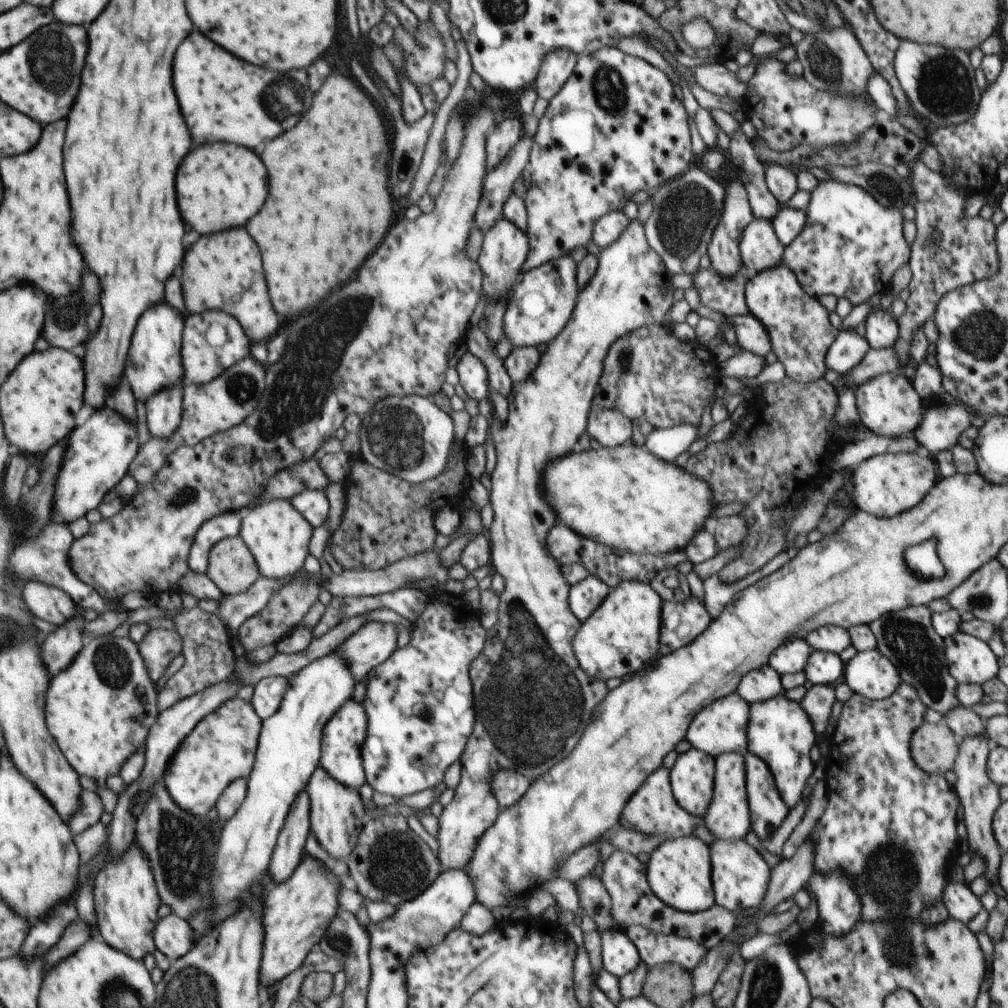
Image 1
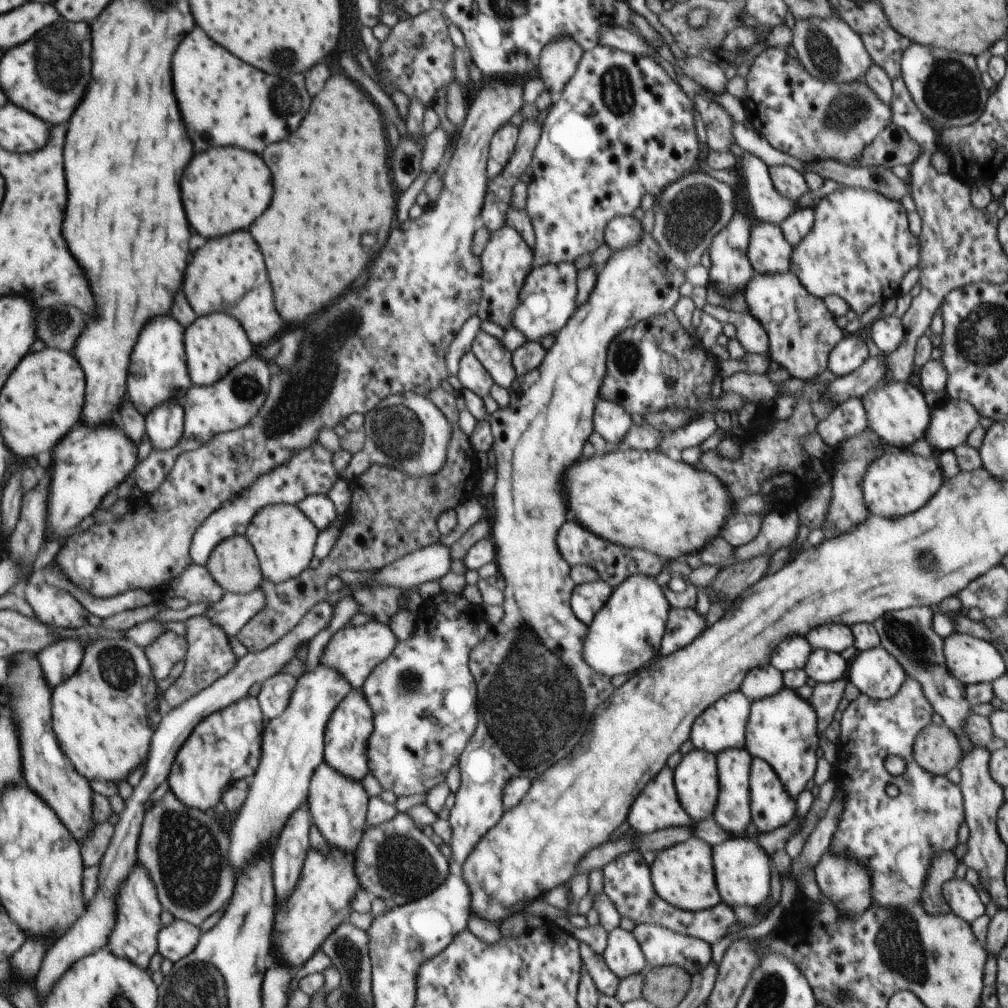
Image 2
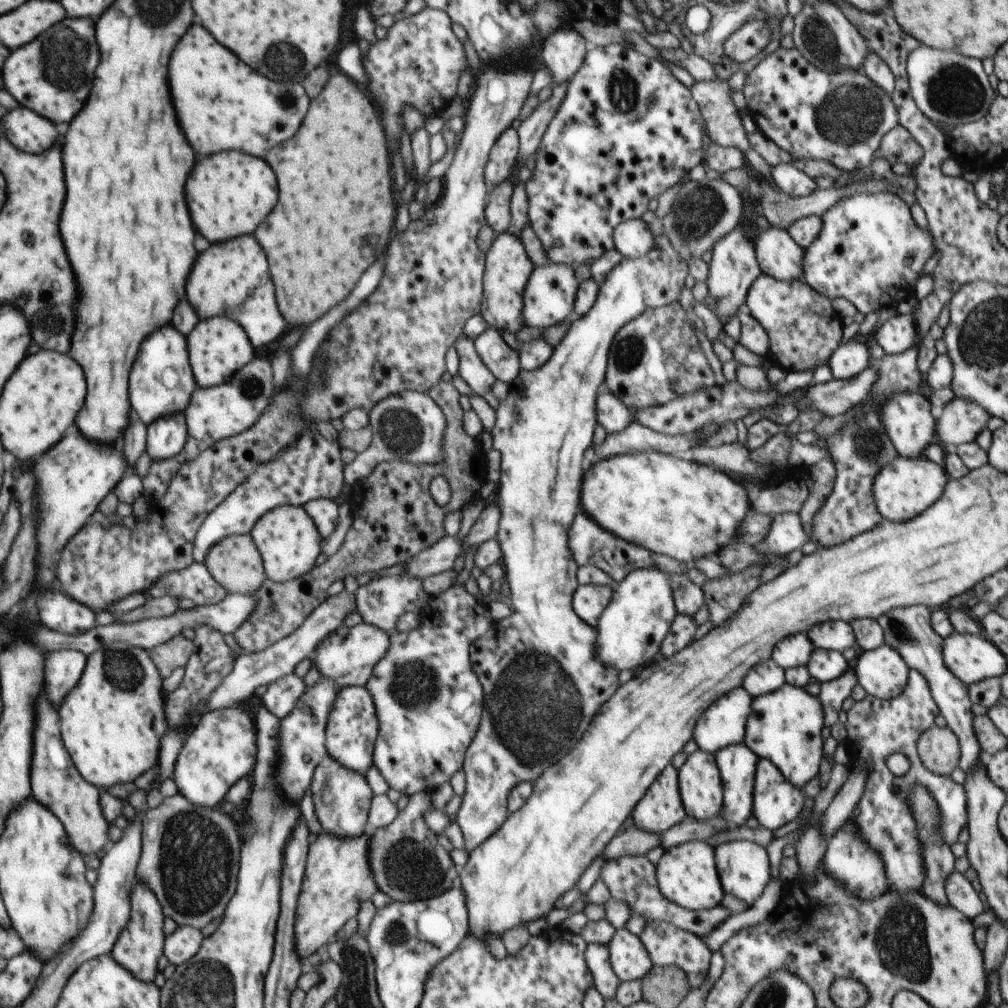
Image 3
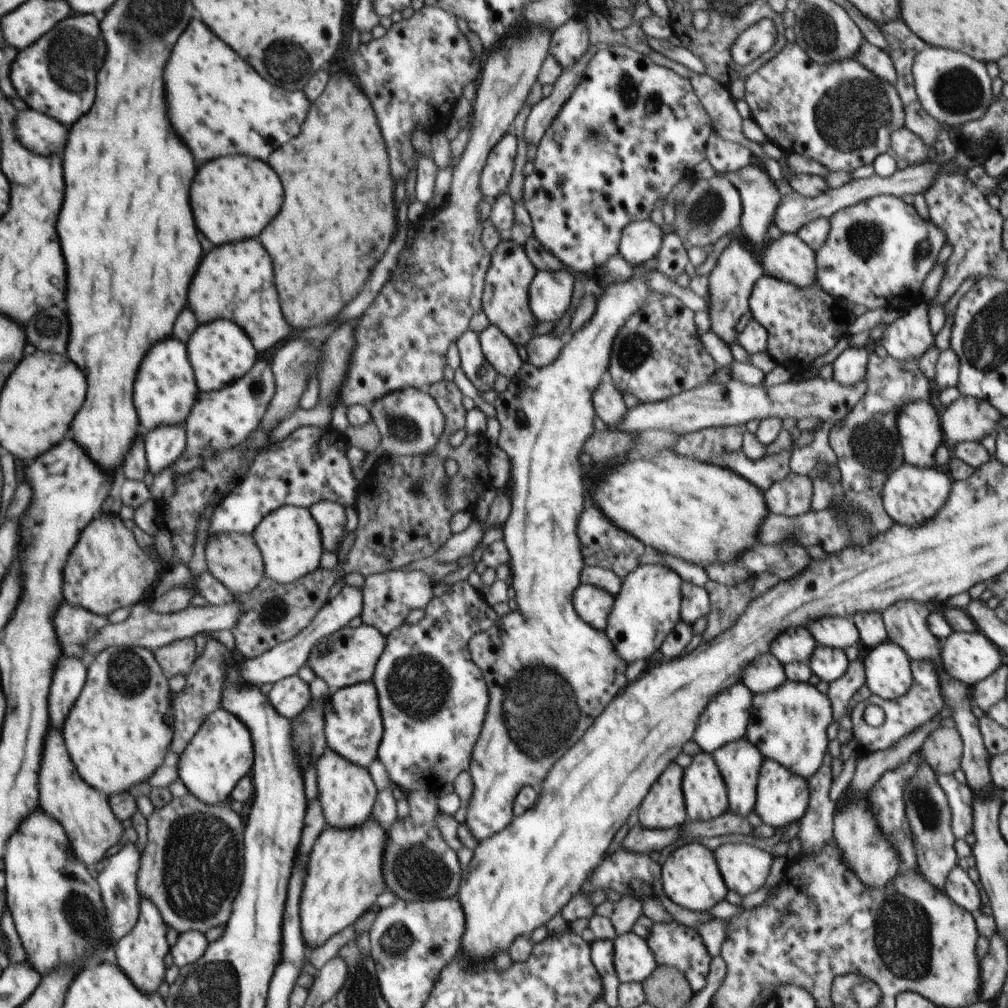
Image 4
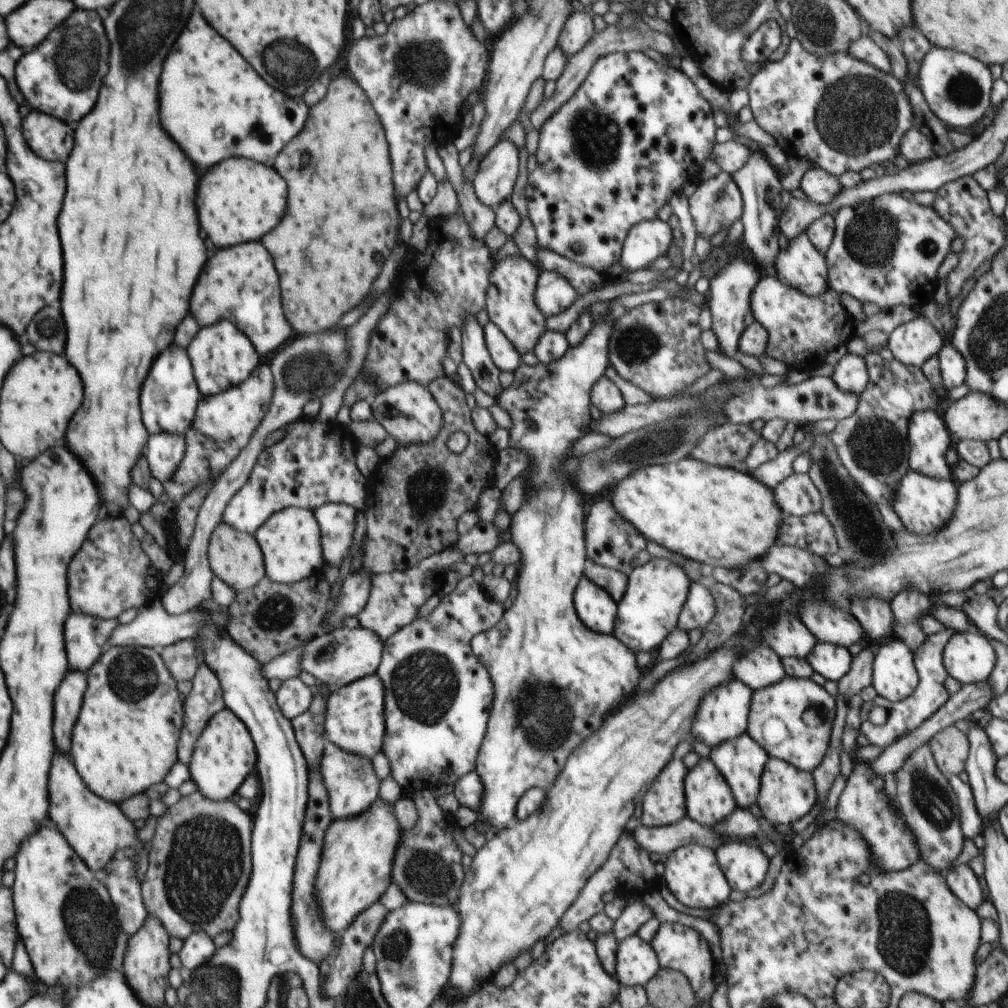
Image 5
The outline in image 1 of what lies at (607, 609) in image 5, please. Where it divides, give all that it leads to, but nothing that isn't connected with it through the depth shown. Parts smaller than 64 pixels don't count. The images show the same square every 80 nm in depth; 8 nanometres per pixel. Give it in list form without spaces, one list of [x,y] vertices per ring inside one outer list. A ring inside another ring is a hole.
[[[588,575],[570,587],[568,600],[571,611],[583,623],[603,603],[610,591],[602,579]]]

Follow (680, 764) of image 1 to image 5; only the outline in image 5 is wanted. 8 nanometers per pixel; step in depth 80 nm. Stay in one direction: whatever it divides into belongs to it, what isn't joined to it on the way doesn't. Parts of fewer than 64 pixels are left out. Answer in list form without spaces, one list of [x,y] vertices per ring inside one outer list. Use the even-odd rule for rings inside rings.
[[[701,758],[684,781],[687,815],[714,827],[737,809],[732,789],[711,759]]]

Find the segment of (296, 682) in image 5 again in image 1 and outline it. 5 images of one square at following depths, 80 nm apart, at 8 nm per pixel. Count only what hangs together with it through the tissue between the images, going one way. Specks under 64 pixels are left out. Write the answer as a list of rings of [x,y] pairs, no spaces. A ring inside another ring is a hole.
[[[283,676],[264,677],[255,684],[250,702],[262,720],[278,712],[288,687],[288,679]]]

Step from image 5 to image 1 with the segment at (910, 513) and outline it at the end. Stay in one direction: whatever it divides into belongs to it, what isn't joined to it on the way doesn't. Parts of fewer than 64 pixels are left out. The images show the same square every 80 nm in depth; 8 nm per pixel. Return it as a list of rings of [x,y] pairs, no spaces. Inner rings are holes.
[[[922,452],[884,453],[874,455],[861,462],[852,472],[852,502],[860,511],[877,517],[895,517],[914,508],[939,480],[937,465],[932,456]]]

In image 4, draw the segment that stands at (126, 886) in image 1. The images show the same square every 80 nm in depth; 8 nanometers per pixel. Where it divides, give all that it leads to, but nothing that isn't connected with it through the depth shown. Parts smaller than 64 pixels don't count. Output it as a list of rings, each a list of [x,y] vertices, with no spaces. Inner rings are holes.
[[[141,896],[140,916],[136,926],[126,936],[115,942],[115,954],[118,966],[124,970],[124,974],[136,984],[136,988],[149,994],[156,993],[158,986],[164,982],[164,956],[170,952],[166,942],[166,921],[156,904]]]

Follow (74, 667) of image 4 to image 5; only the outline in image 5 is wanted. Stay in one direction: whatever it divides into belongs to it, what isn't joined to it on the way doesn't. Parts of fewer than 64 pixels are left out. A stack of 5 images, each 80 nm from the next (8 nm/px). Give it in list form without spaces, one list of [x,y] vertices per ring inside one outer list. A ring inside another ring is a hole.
[[[70,672],[64,688],[60,688],[60,720],[56,720],[56,744],[60,744],[60,752],[70,750],[70,734],[82,708],[84,690],[86,674],[82,672]]]

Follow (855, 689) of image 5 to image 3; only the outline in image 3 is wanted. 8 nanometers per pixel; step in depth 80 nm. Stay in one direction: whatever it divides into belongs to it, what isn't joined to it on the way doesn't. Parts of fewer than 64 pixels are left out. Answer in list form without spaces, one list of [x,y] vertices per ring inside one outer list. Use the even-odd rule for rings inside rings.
[[[852,667],[848,668],[842,676],[821,684],[821,693],[818,696],[825,712],[826,730],[844,718],[842,704],[850,696],[856,684],[858,684],[858,679]]]

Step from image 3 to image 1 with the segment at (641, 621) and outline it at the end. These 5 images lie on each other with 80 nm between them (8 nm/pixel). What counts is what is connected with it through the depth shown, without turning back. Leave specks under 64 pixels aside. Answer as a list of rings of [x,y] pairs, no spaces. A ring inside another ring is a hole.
[[[626,579],[615,586],[603,603],[580,625],[572,646],[574,654],[582,670],[591,677],[607,681],[611,678],[626,679],[652,662],[660,655],[659,640],[662,616],[663,598],[652,588],[650,583],[634,579]]]

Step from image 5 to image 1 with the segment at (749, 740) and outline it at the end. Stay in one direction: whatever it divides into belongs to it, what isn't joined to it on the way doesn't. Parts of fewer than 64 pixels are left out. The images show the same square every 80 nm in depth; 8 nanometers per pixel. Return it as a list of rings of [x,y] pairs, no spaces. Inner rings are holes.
[[[725,752],[715,758],[713,797],[704,816],[707,827],[716,839],[744,839],[751,830],[751,816],[746,788],[746,767],[743,753]]]

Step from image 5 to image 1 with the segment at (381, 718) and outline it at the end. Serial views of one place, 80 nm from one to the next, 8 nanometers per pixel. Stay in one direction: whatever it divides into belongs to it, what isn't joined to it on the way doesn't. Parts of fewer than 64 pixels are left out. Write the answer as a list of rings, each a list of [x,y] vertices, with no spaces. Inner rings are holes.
[[[350,697],[331,716],[324,727],[319,766],[345,787],[359,789],[367,781],[361,753],[366,735],[367,712],[360,701]]]

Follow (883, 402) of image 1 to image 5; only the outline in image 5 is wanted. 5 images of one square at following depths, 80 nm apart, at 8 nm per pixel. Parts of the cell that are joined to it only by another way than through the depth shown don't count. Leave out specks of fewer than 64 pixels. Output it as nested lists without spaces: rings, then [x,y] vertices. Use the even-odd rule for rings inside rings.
[[[934,411],[915,412],[909,421],[908,434],[908,444],[911,448],[909,454],[910,469],[933,479],[952,481],[956,484],[951,468],[947,463],[947,450],[953,444],[943,417]]]

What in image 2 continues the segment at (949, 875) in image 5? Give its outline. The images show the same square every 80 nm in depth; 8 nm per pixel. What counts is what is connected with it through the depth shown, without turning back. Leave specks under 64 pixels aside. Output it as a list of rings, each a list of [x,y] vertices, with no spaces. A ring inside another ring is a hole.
[[[957,874],[943,884],[943,895],[951,911],[969,923],[985,914],[978,891],[962,875]]]

